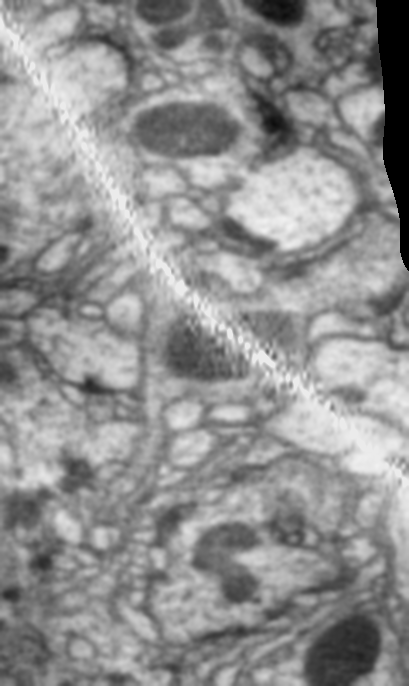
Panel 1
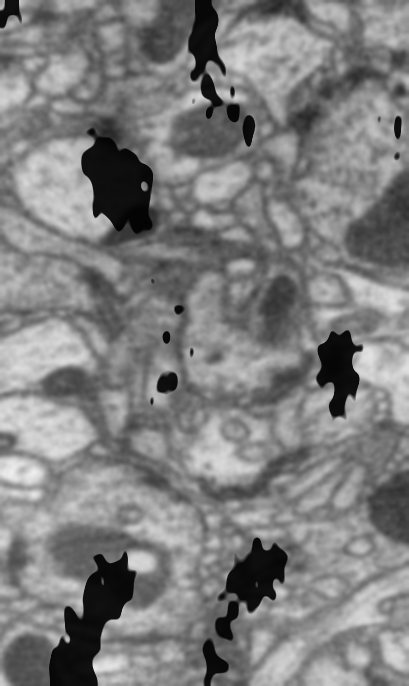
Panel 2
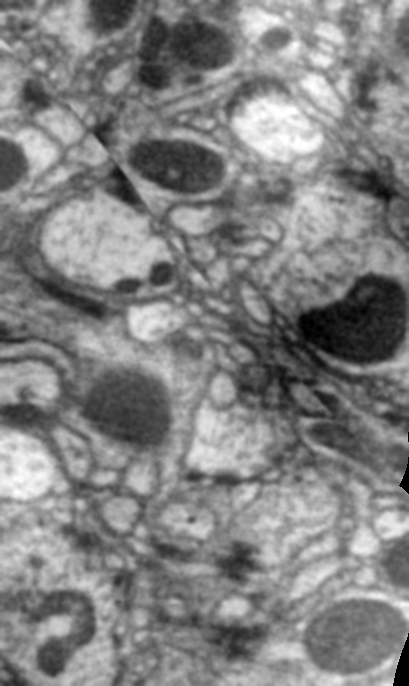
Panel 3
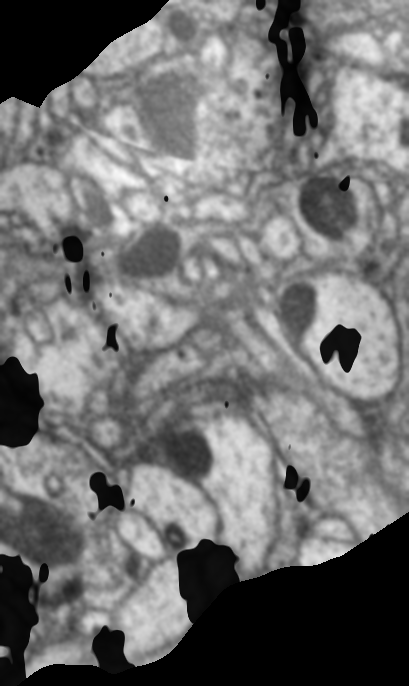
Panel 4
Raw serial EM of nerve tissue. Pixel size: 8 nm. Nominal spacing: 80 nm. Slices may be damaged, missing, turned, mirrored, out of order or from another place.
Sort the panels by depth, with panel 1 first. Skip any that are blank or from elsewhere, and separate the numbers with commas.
1, 3, 2, 4

